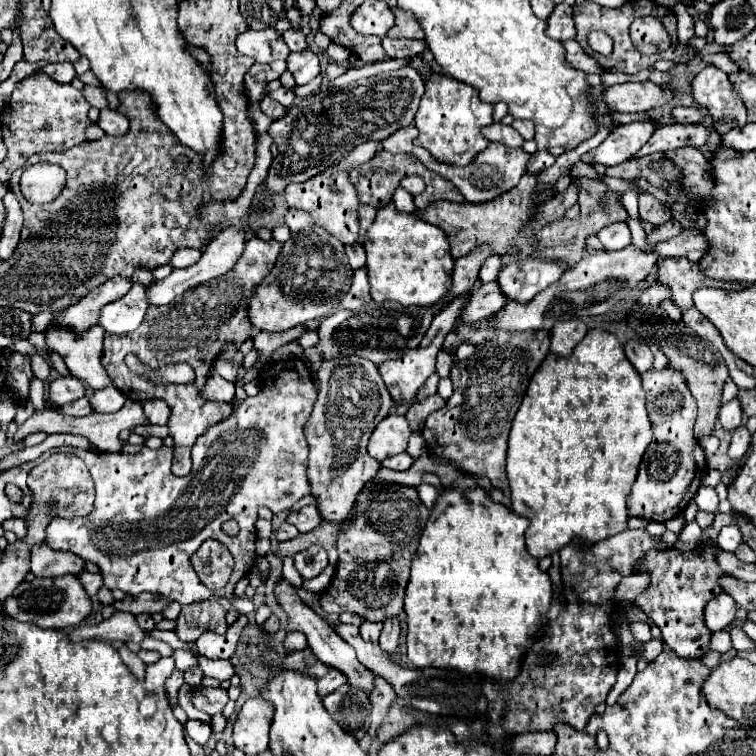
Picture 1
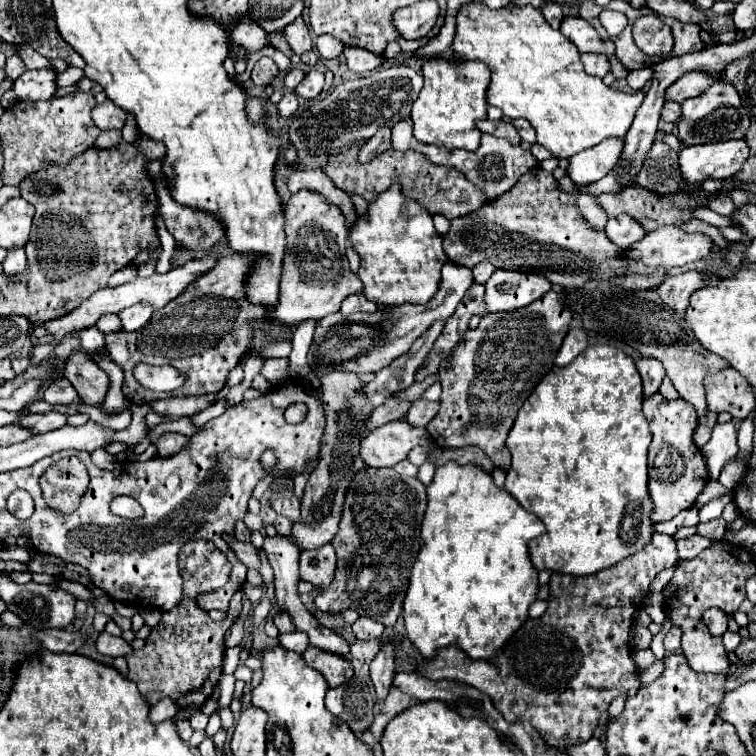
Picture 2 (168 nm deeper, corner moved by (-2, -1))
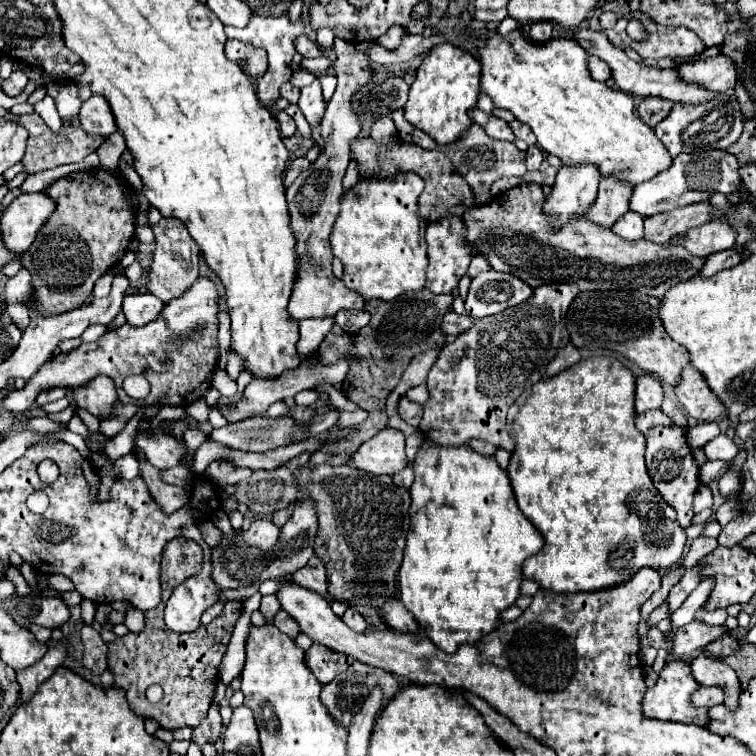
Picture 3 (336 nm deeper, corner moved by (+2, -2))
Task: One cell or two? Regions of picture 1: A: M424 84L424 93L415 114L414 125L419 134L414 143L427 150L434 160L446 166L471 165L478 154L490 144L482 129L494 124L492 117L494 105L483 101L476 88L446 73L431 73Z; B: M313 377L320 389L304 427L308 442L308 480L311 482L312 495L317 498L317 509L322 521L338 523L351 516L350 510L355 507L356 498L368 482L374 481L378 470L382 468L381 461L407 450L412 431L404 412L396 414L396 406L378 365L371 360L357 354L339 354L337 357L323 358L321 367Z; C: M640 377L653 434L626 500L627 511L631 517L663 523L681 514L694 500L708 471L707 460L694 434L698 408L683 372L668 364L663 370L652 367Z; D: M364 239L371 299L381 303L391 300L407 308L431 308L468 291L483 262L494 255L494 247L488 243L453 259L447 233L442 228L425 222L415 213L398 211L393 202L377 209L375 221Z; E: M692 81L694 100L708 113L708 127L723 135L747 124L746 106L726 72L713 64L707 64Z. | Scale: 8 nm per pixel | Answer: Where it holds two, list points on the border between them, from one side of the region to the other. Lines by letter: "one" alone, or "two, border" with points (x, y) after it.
A: one
B: two, border (394, 410), (372, 430), (367, 440), (366, 449), (368, 453), (380, 462)
C: one
D: two, border (455, 259), (450, 275), (449, 294), (451, 296)
E: one

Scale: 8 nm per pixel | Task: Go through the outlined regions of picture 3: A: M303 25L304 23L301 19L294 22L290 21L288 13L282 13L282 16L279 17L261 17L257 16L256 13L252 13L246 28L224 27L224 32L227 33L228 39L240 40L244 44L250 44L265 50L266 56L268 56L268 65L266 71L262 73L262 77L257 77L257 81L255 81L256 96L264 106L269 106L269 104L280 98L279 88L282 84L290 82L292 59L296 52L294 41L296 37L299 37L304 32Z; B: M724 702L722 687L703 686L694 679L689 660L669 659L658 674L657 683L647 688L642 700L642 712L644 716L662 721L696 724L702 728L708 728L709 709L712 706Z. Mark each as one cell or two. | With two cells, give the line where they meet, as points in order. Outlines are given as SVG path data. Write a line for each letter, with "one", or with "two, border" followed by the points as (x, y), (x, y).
A: one
B: two, border (700, 685), (689, 699), (695, 706), (703, 706), (708, 709)

